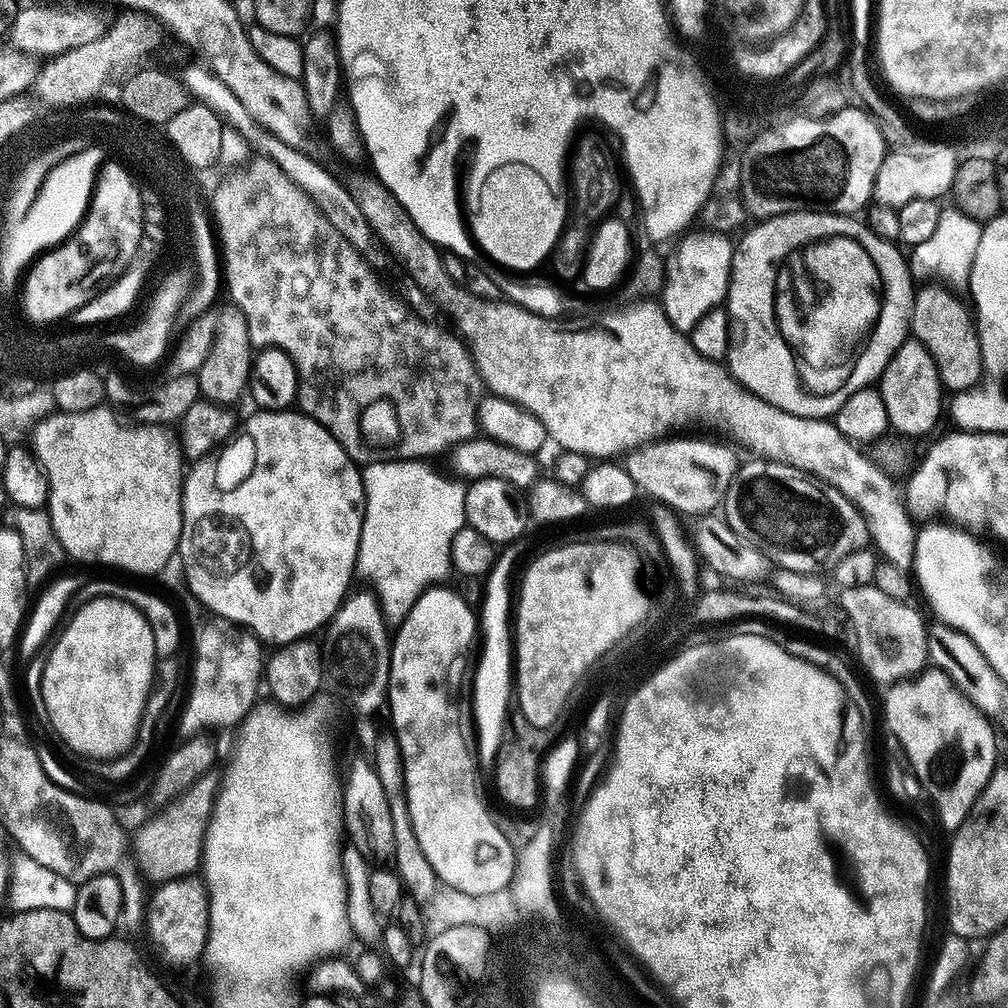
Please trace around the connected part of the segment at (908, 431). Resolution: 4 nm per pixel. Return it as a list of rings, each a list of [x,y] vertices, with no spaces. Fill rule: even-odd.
[[[909,338],[902,342],[902,346],[898,346],[879,378],[878,387],[882,402],[886,402],[888,423],[901,432],[901,437],[922,436],[939,422],[940,403],[943,402],[944,396],[946,400],[946,392],[940,383],[938,366],[934,366],[930,350],[926,350],[920,340]]]

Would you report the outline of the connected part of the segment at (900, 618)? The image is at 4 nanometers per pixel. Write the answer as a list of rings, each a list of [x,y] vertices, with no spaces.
[[[873,583],[841,588],[838,595],[840,608],[848,615],[847,623],[852,623],[856,648],[870,679],[891,686],[898,680],[909,679],[924,671],[929,663],[928,628],[923,618],[911,608],[911,603],[882,594]]]

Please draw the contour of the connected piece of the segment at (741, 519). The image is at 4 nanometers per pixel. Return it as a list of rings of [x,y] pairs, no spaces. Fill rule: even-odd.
[[[752,458],[749,464],[741,463],[736,470],[736,476],[730,482],[728,487],[728,493],[724,495],[724,502],[722,505],[722,516],[723,519],[727,520],[728,524],[734,530],[734,534],[738,534],[746,542],[750,542],[750,546],[754,546],[763,556],[768,557],[772,561],[773,565],[777,569],[786,572],[807,572],[809,574],[824,574],[824,571],[835,569],[838,562],[842,562],[842,558],[846,558],[846,554],[850,554],[854,550],[859,548],[869,547],[870,541],[868,539],[868,527],[866,522],[862,518],[862,514],[856,507],[852,505],[840,493],[834,486],[825,484],[823,480],[817,480],[815,476],[798,470],[794,466],[789,464],[783,464],[777,460],[765,460],[763,458]]]

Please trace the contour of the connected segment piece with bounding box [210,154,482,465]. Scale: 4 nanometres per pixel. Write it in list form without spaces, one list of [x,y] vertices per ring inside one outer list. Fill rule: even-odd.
[[[253,155],[253,160],[249,164],[241,166],[237,172],[232,172],[216,188],[216,193],[210,200],[211,215],[216,215],[216,224],[220,227],[219,247],[224,247],[222,252],[222,280],[228,283],[228,292],[231,303],[236,304],[242,310],[242,314],[248,323],[250,338],[257,349],[281,348],[296,367],[296,377],[300,385],[296,391],[299,411],[304,415],[314,418],[324,427],[330,435],[346,450],[350,459],[359,462],[361,465],[371,464],[382,460],[415,460],[417,458],[428,458],[442,448],[445,450],[461,444],[464,440],[471,440],[477,435],[478,425],[476,423],[476,408],[480,404],[482,395],[482,381],[480,371],[476,369],[476,364],[472,361],[472,354],[468,351],[467,344],[459,335],[447,332],[444,328],[439,328],[436,324],[431,324],[428,320],[423,320],[420,316],[415,316],[382,281],[376,277],[376,272],[364,261],[365,253],[356,248],[346,240],[330,224],[326,214],[315,204],[311,197],[298,187],[286,174],[278,162],[269,160],[266,155]],[[385,400],[392,407],[392,412],[396,415],[396,428],[392,424],[384,424],[376,432],[376,437],[372,440],[372,428],[364,424],[364,411],[371,404],[380,404]]]

